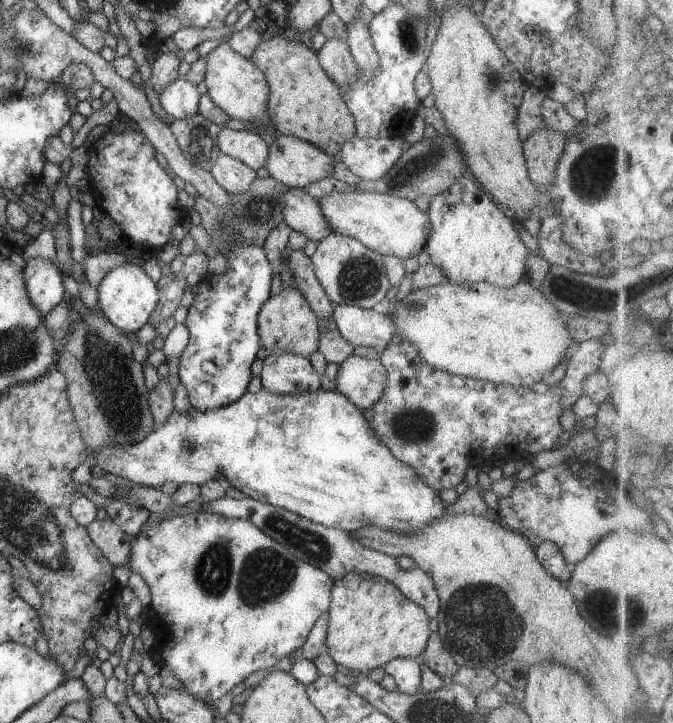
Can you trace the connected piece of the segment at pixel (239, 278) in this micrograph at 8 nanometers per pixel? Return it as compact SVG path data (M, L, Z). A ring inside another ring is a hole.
M242 243L237 247L228 247L224 257L226 270L219 275L208 274L197 284L197 293L187 308L188 315L184 322L189 330L189 341L179 356L179 382L186 388L191 406L201 411L227 407L247 392L253 377L250 367L260 350L257 316L262 305L270 298L272 268L261 246Z

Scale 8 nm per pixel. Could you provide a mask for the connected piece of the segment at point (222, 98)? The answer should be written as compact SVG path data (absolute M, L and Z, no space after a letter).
M222 41L206 57L207 65L204 82L207 95L232 119L268 121L275 128L269 112L269 86L264 73L250 60L230 48L228 41Z

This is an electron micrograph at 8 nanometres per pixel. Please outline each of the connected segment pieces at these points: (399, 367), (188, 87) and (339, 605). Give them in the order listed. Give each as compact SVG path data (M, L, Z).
M607 340L582 341L574 348L561 382L547 386L544 381L540 381L529 387L517 387L435 369L421 357L416 345L402 341L388 345L381 352L379 361L386 369L387 385L380 400L371 409L362 411L363 416L392 454L404 465L411 466L429 487L437 491L455 488L465 478L470 467L479 467L494 459L498 462L521 461L536 452L558 448L563 433L558 418L583 395L585 379L600 370L601 358L609 352Z
M178 77L159 94L159 101L167 116L174 120L182 120L199 112L200 97L196 86L184 77Z
M349 572L333 583L328 610L327 647L337 666L344 666L351 671L367 673L374 668L384 666L398 657L418 658L424 652L431 631L428 627L431 618L415 602L407 599L395 584L382 577Z

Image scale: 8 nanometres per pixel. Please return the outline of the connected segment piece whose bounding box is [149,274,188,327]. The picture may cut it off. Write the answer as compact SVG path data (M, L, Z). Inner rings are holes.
M172 274L163 276L157 282L159 299L149 318L152 326L157 327L174 315L175 310L181 305L183 292L187 286L184 278L174 277Z

